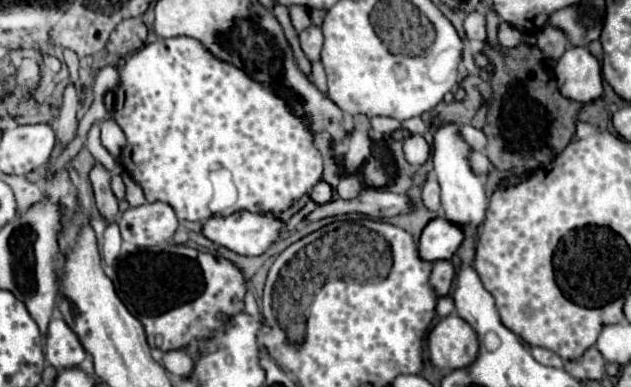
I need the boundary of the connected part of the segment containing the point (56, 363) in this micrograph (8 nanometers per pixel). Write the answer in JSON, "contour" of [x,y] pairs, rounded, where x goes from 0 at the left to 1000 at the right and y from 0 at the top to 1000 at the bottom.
{"contour":[[[82,827],[73,868],[73,930],[89,956],[124,951],[136,925],[124,868],[101,827]]]}

